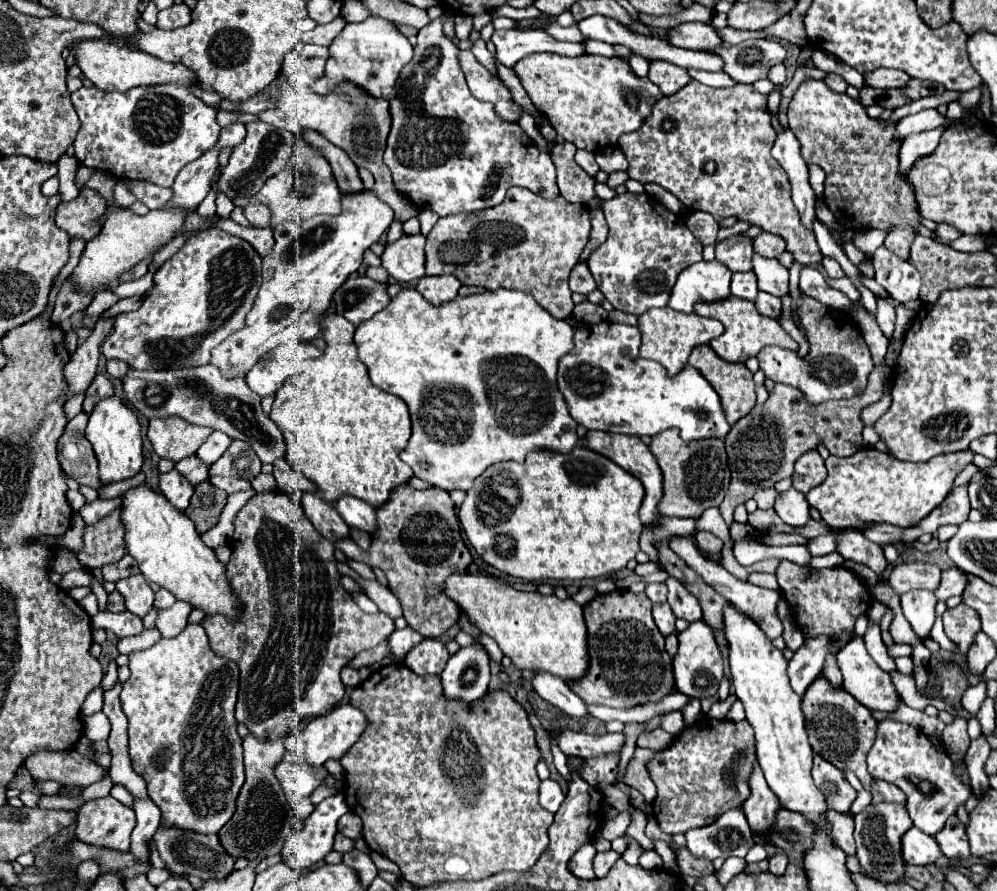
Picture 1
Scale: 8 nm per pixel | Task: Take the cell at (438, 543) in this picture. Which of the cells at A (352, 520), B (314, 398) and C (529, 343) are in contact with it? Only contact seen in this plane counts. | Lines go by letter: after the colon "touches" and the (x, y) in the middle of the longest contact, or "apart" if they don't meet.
A: touches (374, 521)
B: touches (389, 494)
C: touches (440, 488)

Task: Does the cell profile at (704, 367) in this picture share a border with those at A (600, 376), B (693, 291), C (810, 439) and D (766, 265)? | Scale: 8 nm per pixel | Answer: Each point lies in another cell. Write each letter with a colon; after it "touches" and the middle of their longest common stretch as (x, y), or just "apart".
A: touches (714, 390)
B: apart
C: touches (744, 415)
D: apart

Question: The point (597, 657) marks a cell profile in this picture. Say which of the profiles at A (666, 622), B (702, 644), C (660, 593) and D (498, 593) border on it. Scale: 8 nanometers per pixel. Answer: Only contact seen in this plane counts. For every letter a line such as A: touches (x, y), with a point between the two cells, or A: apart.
A: touches (655, 622)
B: touches (673, 674)
C: touches (648, 597)
D: touches (588, 648)

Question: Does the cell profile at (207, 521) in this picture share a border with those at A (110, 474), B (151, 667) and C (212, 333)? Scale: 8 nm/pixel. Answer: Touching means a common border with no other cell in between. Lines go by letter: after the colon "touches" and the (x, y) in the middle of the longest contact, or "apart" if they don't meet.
A: apart
B: apart
C: apart

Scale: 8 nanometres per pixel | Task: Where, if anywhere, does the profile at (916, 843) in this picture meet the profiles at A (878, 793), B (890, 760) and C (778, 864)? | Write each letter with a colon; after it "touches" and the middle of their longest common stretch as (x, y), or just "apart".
A: apart
B: touches (923, 832)
C: apart

